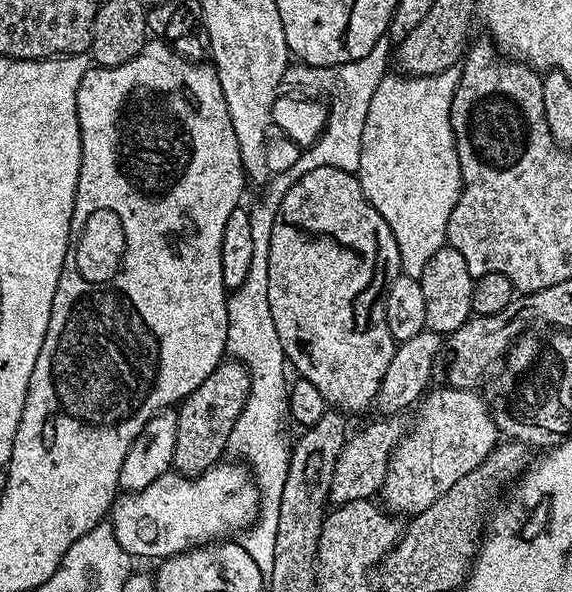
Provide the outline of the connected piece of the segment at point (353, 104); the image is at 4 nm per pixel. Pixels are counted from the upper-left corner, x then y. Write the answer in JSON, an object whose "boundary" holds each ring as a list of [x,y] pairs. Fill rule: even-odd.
{"boundary":[[[385,39],[376,42],[376,46],[372,46],[372,50],[368,50],[368,54],[354,64],[337,64],[335,68],[317,68],[311,64],[291,62],[286,68],[285,87],[287,89],[289,87],[295,88],[293,90],[295,93],[306,98],[325,98],[328,101],[329,116],[326,120],[326,129],[314,144],[301,153],[303,156],[295,164],[290,164],[283,172],[278,172],[275,176],[273,173],[269,177],[262,201],[255,208],[249,209],[250,221],[252,222],[252,270],[248,270],[248,278],[244,280],[244,286],[233,289],[226,302],[228,306],[226,351],[250,372],[250,397],[240,418],[236,418],[229,451],[235,452],[238,455],[235,457],[245,461],[253,475],[255,484],[258,485],[260,497],[258,519],[241,533],[240,543],[244,550],[248,550],[252,562],[256,562],[256,566],[260,566],[260,570],[264,574],[270,573],[272,562],[276,562],[276,530],[280,522],[280,498],[284,498],[284,482],[288,479],[291,450],[288,440],[286,444],[285,432],[286,424],[288,425],[288,379],[286,380],[288,361],[280,346],[280,334],[276,334],[276,326],[272,322],[272,310],[268,306],[268,250],[272,242],[272,226],[276,222],[276,214],[284,194],[288,194],[291,186],[300,182],[300,178],[304,178],[304,174],[308,174],[320,166],[332,166],[345,172],[357,173],[360,166],[360,142],[364,134],[364,118],[368,118],[368,105],[372,103],[372,94],[376,94],[376,86],[380,86],[380,82],[388,75],[389,68],[386,67],[391,67],[391,64],[392,48]]]}

